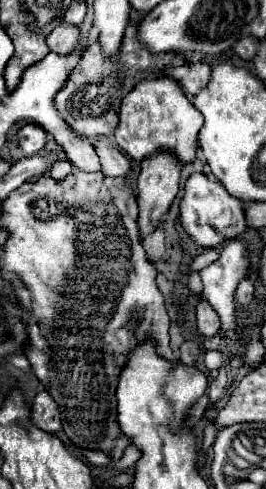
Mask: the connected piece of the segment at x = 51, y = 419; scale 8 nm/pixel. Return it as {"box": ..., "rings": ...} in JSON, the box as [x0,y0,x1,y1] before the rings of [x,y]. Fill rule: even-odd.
{"box":[33,391,61,433],"rings":[[[39,391],[37,397],[33,399],[33,421],[43,431],[49,431],[49,433],[61,431],[59,407],[47,391]]]}

